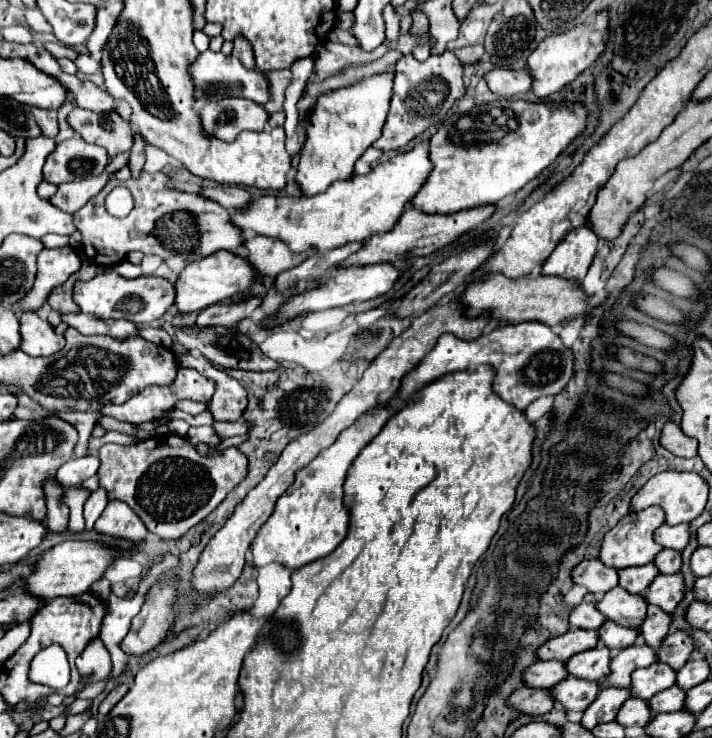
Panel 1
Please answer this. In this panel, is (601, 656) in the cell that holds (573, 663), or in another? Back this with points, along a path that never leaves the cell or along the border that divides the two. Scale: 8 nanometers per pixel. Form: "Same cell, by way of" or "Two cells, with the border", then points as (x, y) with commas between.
Same cell, by way of (574, 662)

